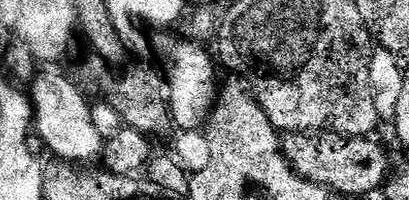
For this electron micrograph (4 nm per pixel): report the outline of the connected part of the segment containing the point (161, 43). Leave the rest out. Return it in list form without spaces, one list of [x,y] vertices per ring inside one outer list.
[[[172,35],[155,36],[155,54],[164,58],[163,74],[166,76],[166,98],[172,113],[172,122],[180,131],[198,131],[207,124],[208,117],[218,98],[218,63],[199,42],[191,38],[175,39]]]

